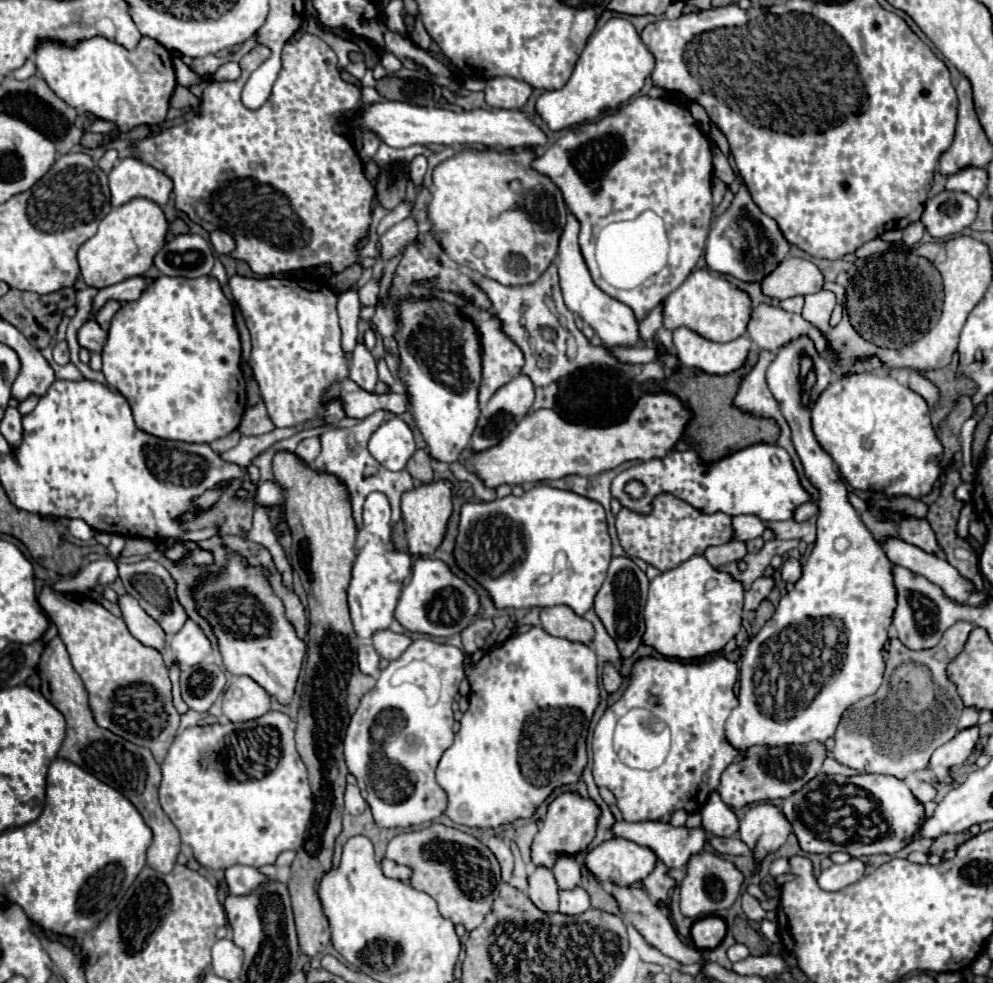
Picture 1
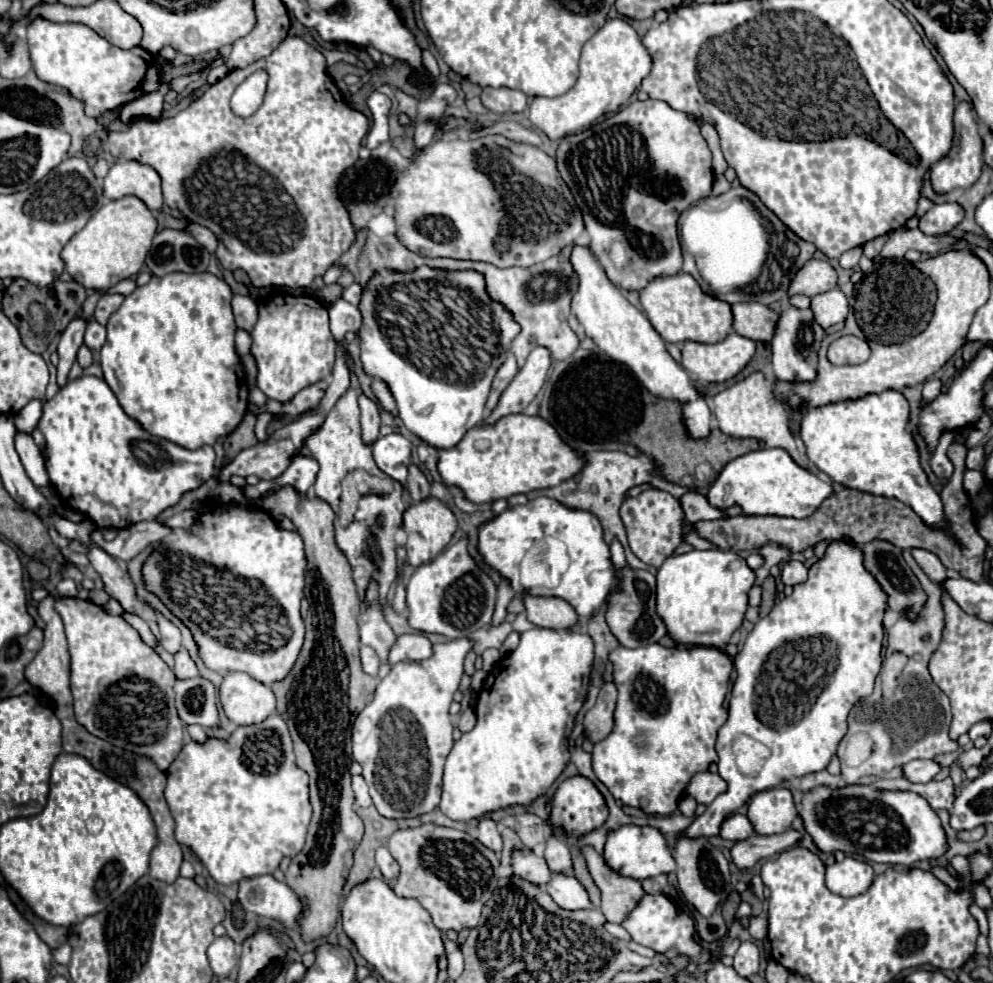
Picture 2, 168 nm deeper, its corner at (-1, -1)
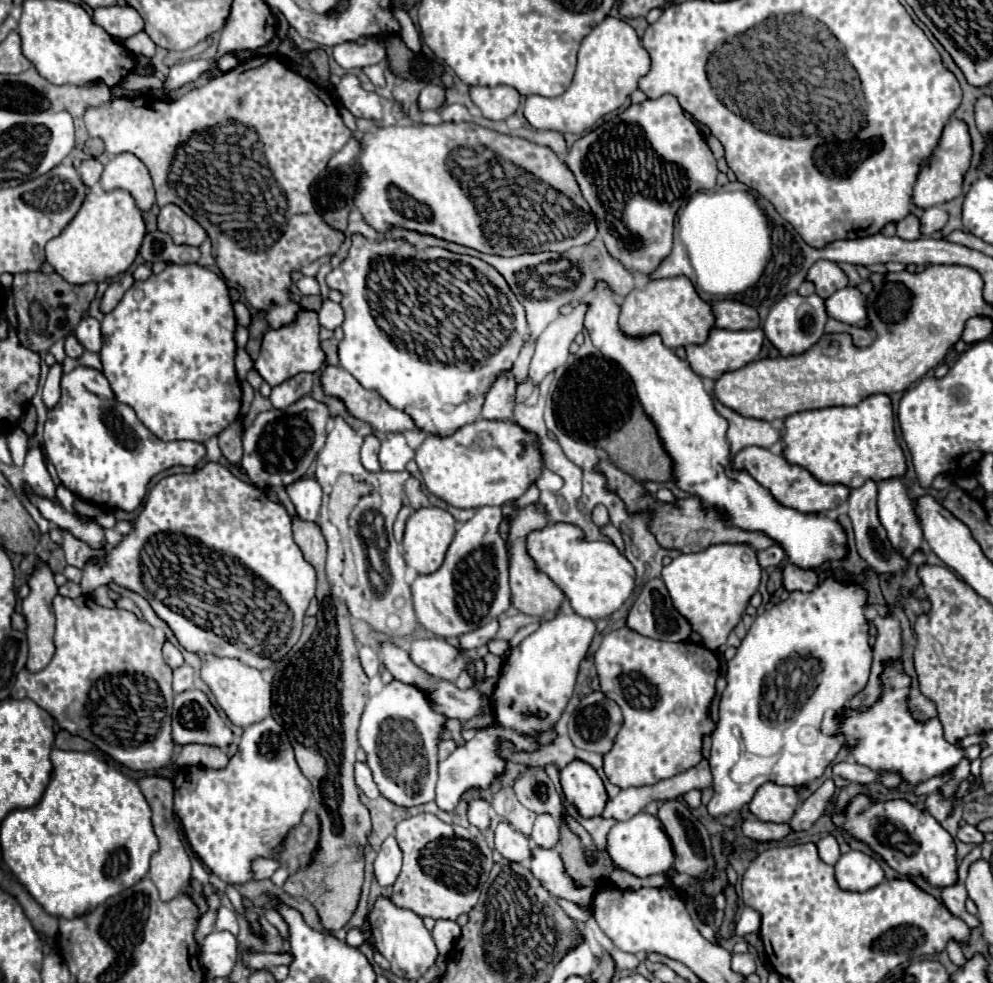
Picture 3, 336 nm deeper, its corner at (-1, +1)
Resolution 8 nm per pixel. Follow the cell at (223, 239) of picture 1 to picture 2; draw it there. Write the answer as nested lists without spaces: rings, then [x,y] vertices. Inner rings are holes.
[[[189,224],[187,232],[189,232],[191,236],[195,236],[195,238],[197,238],[197,242],[199,242],[199,244],[203,244],[209,252],[215,252],[215,248],[217,248],[219,240],[217,240],[217,236],[215,236],[209,228],[203,228],[203,226],[199,226],[199,224]]]

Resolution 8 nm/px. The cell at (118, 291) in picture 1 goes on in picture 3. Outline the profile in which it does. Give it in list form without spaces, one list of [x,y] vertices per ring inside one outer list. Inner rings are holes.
[[[55,364],[55,366],[51,366],[45,386],[43,386],[43,402],[45,402],[47,410],[55,408],[55,404],[59,402],[59,396],[61,396],[59,380],[61,380],[61,364]]]

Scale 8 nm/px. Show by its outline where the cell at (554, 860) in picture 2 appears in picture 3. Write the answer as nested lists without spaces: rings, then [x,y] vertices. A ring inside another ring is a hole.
[[[539,814],[533,824],[531,840],[541,848],[553,848],[559,842],[559,820],[551,818],[551,814]]]

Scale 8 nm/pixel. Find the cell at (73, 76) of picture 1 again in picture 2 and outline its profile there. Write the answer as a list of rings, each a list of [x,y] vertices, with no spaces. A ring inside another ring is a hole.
[[[35,18],[27,24],[27,44],[37,78],[67,88],[71,96],[83,100],[85,112],[91,118],[99,118],[135,100],[139,92],[149,94],[161,86],[159,66],[153,54],[139,46],[131,50],[117,48],[85,24],[55,24]]]

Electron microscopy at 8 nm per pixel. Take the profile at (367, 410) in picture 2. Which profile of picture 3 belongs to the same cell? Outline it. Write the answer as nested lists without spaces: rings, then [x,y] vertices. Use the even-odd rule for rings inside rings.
[[[369,434],[363,442],[363,448],[361,448],[361,464],[365,470],[369,470],[369,472],[381,470],[379,460],[377,460],[377,452],[379,452],[379,440],[373,434]]]

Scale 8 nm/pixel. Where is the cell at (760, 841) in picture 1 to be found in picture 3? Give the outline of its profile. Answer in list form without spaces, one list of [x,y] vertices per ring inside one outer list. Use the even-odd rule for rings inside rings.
[[[765,782],[749,802],[749,810],[763,822],[785,824],[791,820],[797,808],[797,792],[791,786],[779,786]]]

